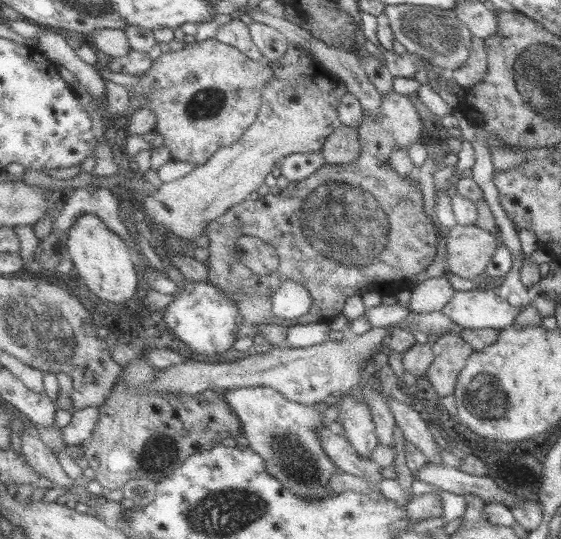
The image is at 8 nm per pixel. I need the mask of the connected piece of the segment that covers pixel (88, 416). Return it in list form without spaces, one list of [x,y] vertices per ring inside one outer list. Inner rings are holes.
[[[90,407],[76,410],[70,424],[62,428],[65,444],[84,445],[93,438],[94,431],[98,428],[101,419],[100,407]]]

